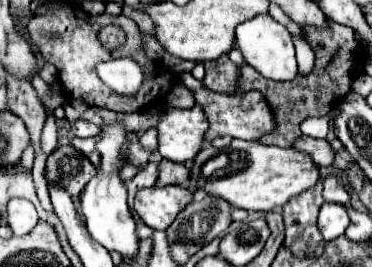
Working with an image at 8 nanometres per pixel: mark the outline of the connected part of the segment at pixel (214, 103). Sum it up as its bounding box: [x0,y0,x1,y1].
[181,71,275,141]

